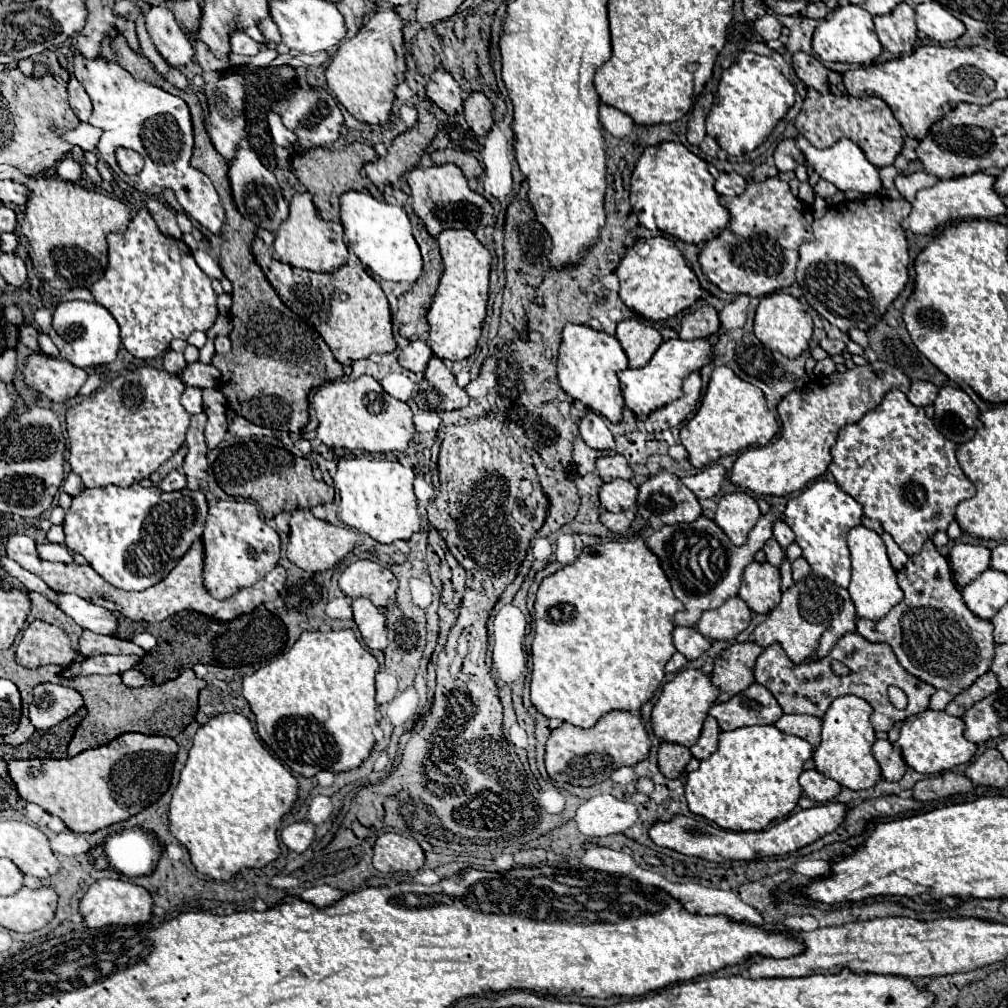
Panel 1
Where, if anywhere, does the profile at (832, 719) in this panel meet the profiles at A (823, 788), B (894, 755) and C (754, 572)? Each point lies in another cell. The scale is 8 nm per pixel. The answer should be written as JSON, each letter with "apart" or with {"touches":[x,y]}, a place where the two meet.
{"A":{"touches":[828,776]},"B":{"touches":[875,758]},"C":"apart"}

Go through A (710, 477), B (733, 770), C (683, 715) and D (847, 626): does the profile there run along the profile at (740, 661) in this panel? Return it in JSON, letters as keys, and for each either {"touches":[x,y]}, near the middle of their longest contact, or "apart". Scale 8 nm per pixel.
{"A":"apart","B":"apart","C":{"touches":[715,686]},"D":{"touches":[757,643]}}

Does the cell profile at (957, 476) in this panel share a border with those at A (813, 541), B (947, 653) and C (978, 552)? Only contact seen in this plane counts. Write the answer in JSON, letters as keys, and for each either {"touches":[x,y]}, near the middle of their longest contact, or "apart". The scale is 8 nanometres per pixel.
{"A":{"touches":[848,494]},"B":{"touches":[921,548]},"C":"apart"}

